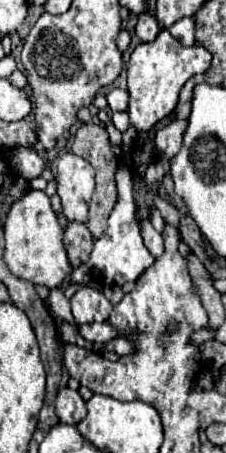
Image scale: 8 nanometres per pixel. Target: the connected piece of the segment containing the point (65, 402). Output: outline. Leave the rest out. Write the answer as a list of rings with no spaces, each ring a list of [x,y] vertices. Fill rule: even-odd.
[[[69,387],[61,389],[57,399],[55,399],[55,409],[57,409],[57,417],[61,423],[67,425],[77,425],[85,415],[85,401],[81,399],[81,395]]]

